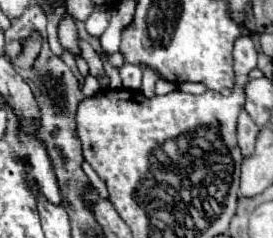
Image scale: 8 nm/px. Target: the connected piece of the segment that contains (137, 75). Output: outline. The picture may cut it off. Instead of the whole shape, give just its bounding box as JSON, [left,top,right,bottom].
[119,64,141,90]

